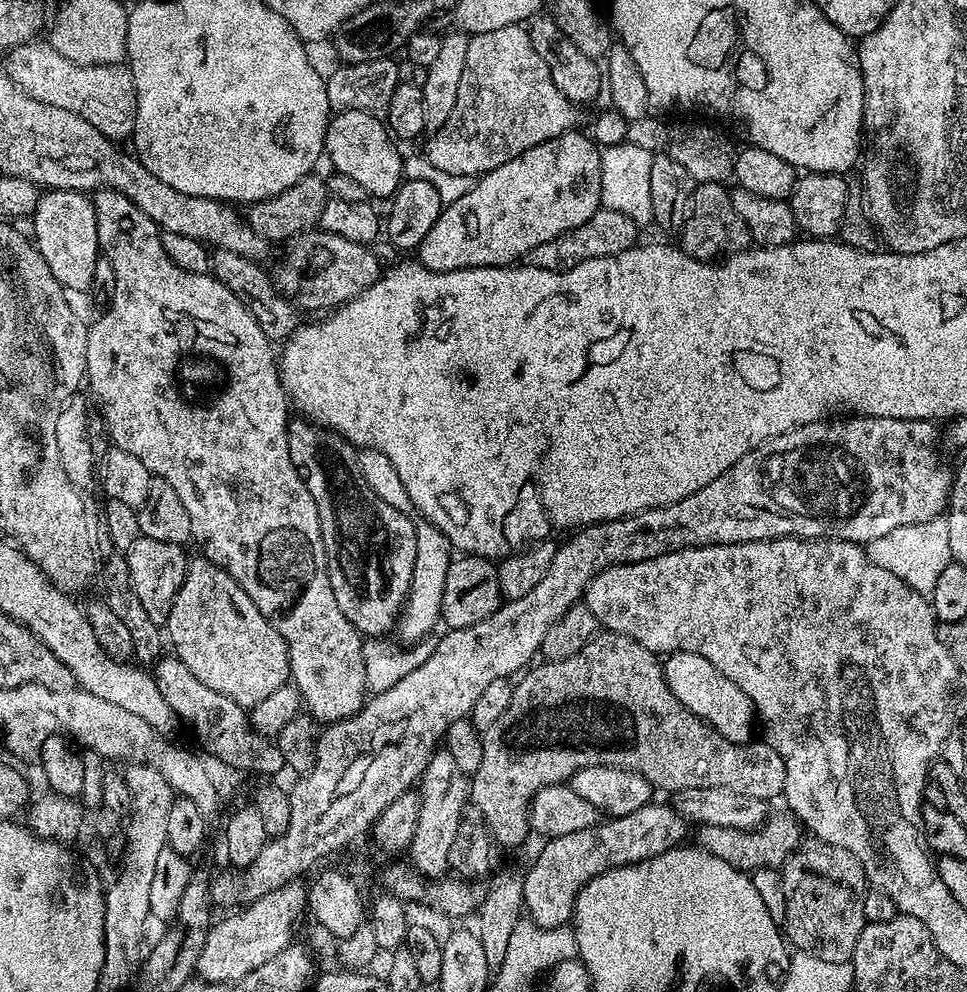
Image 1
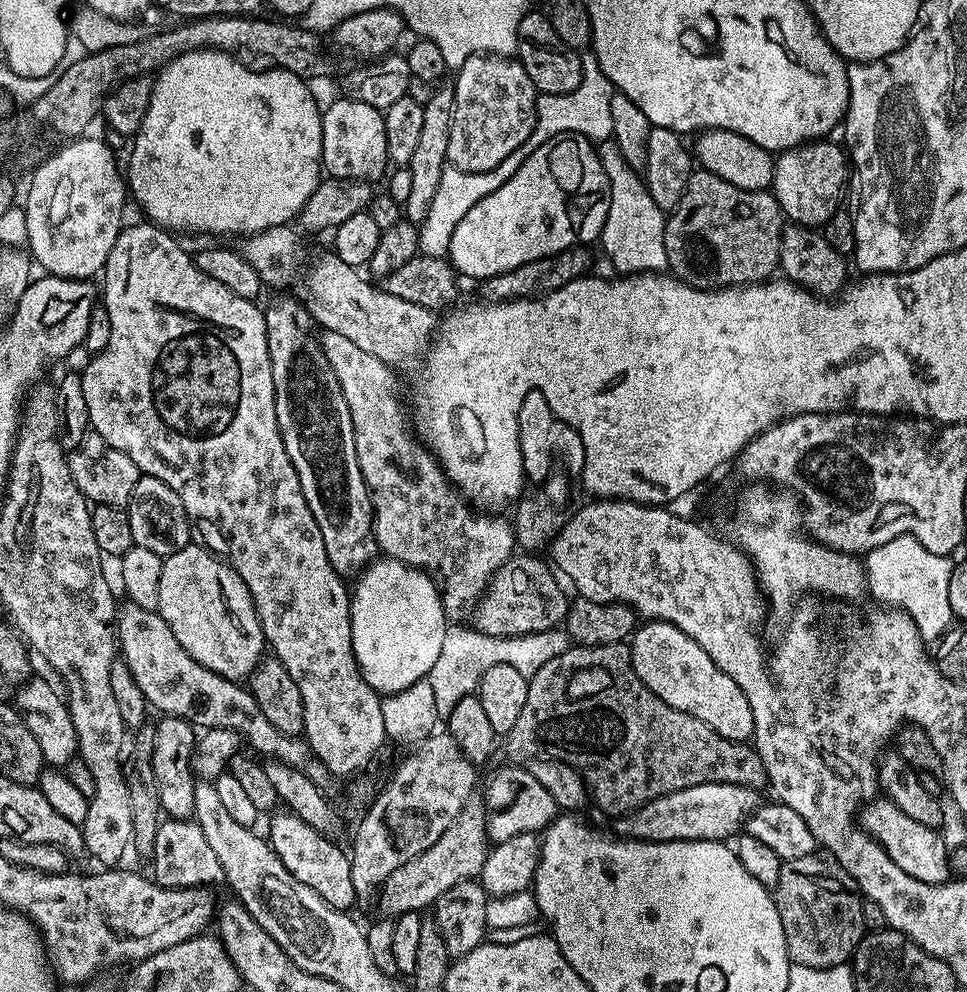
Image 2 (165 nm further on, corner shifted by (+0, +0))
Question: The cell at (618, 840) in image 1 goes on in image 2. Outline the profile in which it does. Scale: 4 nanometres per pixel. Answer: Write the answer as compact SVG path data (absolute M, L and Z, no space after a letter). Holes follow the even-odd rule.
M699 784L662 794L632 812L625 812L615 821L615 831L624 838L637 840L718 840L727 841L727 836L735 837L745 827L746 821L762 803L761 793L754 788L734 786L733 784Z

